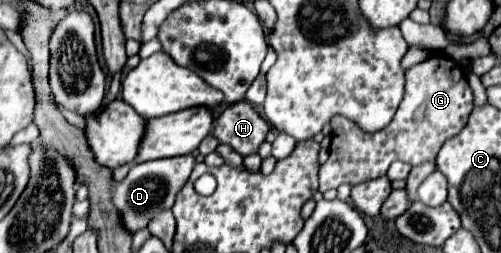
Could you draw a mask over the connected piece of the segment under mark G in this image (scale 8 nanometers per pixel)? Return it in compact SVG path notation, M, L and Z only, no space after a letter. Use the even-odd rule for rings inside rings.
M433 52L427 60L411 66L405 74L405 96L389 126L375 134L363 132L343 116L331 118L333 138L329 158L319 166L319 192L335 190L341 184L359 184L385 176L391 162L401 160L411 166L435 162L441 144L455 136L473 108L473 90L463 68L443 52Z

